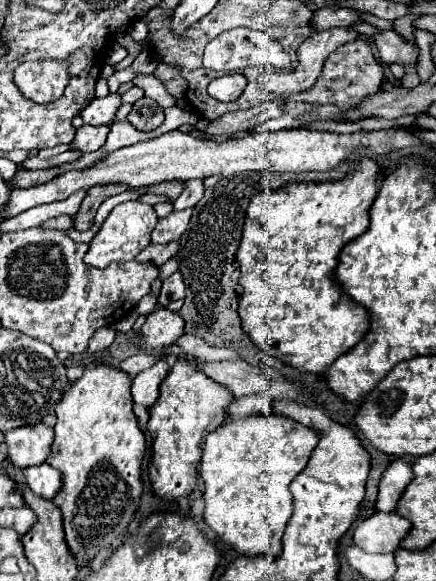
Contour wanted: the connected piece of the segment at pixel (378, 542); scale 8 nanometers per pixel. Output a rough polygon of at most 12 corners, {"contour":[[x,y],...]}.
{"contour":[[375,512],[353,532],[369,554],[395,552],[411,528],[395,512]]}

